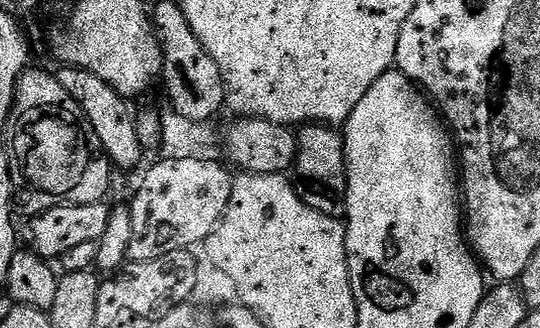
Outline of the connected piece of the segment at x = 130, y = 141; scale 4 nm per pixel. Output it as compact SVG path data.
M64 66L55 73L56 81L74 98L79 115L92 127L94 134L98 134L98 142L104 148L104 154L112 161L117 169L136 168L140 159L146 156L146 150L138 138L136 129L137 113L132 112L129 101L114 86L102 82L98 74L90 74L90 70Z

